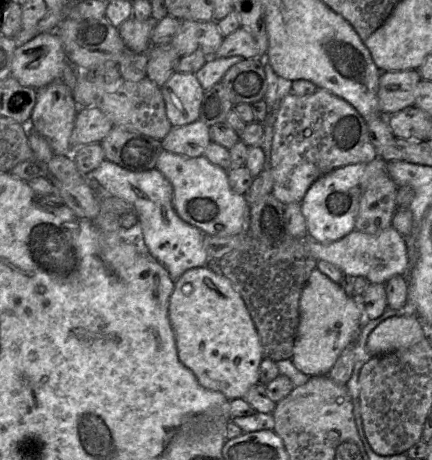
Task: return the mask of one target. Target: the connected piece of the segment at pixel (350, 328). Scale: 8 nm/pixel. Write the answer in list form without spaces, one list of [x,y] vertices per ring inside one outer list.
[[[314,269],[304,287],[299,303],[299,325],[297,337],[293,348],[291,361],[294,366],[305,375],[310,377],[327,375],[339,358],[344,348],[351,342],[357,341],[362,328],[370,320],[363,315],[363,298],[349,297],[344,289],[329,279],[318,269]]]

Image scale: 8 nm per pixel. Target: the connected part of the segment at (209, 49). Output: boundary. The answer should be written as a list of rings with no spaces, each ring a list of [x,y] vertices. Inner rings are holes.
[[[180,21],[181,28],[170,44],[180,56],[200,50],[208,61],[212,61],[224,40],[216,21]]]

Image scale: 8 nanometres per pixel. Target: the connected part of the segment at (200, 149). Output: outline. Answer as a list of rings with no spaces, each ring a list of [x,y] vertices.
[[[198,119],[188,125],[172,127],[161,140],[161,146],[163,150],[195,158],[203,156],[211,142],[209,126]]]

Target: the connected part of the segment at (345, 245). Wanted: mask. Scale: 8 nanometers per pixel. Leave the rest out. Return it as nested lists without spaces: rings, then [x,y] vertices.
[[[392,226],[378,235],[354,229],[330,244],[319,243],[306,235],[295,241],[294,256],[311,257],[317,261],[325,260],[337,266],[343,273],[353,277],[365,277],[371,284],[386,284],[395,275],[407,275],[408,280],[409,258],[406,241]]]

